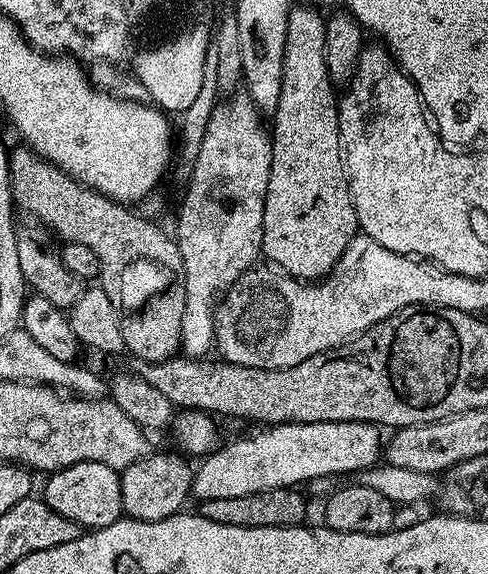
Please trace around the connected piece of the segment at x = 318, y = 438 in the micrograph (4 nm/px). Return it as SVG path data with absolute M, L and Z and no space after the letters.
M323 421L322 423L274 423L266 426L258 435L249 435L246 439L237 439L234 443L218 446L216 451L196 464L193 473L194 500L206 503L219 501L223 497L251 497L251 493L263 493L267 489L280 487L296 488L297 483L309 483L312 479L329 479L332 475L351 475L362 473L370 467L376 467L383 455L382 428L376 423L359 421Z

